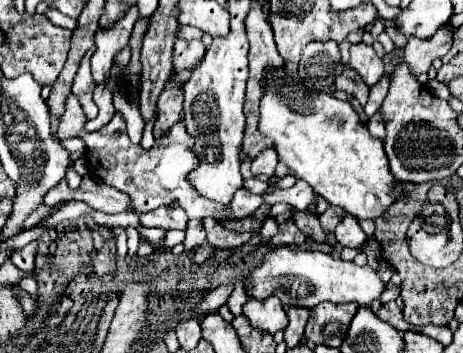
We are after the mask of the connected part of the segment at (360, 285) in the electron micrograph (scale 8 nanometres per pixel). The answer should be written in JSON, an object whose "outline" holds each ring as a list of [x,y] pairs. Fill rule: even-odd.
{"outline":[[[286,246],[272,248],[264,254],[262,264],[244,280],[244,290],[248,298],[266,300],[268,296],[278,296],[284,306],[304,306],[314,308],[320,302],[358,302],[368,306],[372,300],[380,298],[384,286],[370,266],[356,266],[354,262],[344,262],[324,252],[290,250]]]}

